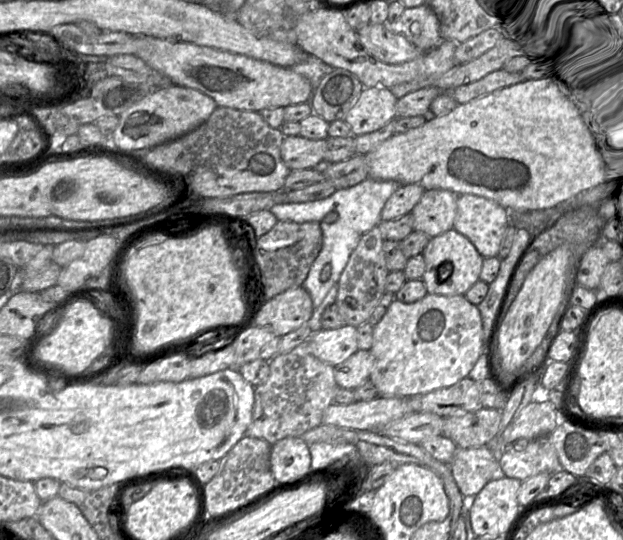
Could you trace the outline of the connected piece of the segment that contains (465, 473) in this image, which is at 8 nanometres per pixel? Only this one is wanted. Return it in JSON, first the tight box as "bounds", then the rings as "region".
{"bounds":[449,446,500,499],"region":[[[488,446],[458,448],[449,465],[466,499],[474,498],[489,481],[500,475],[500,463]]]}

